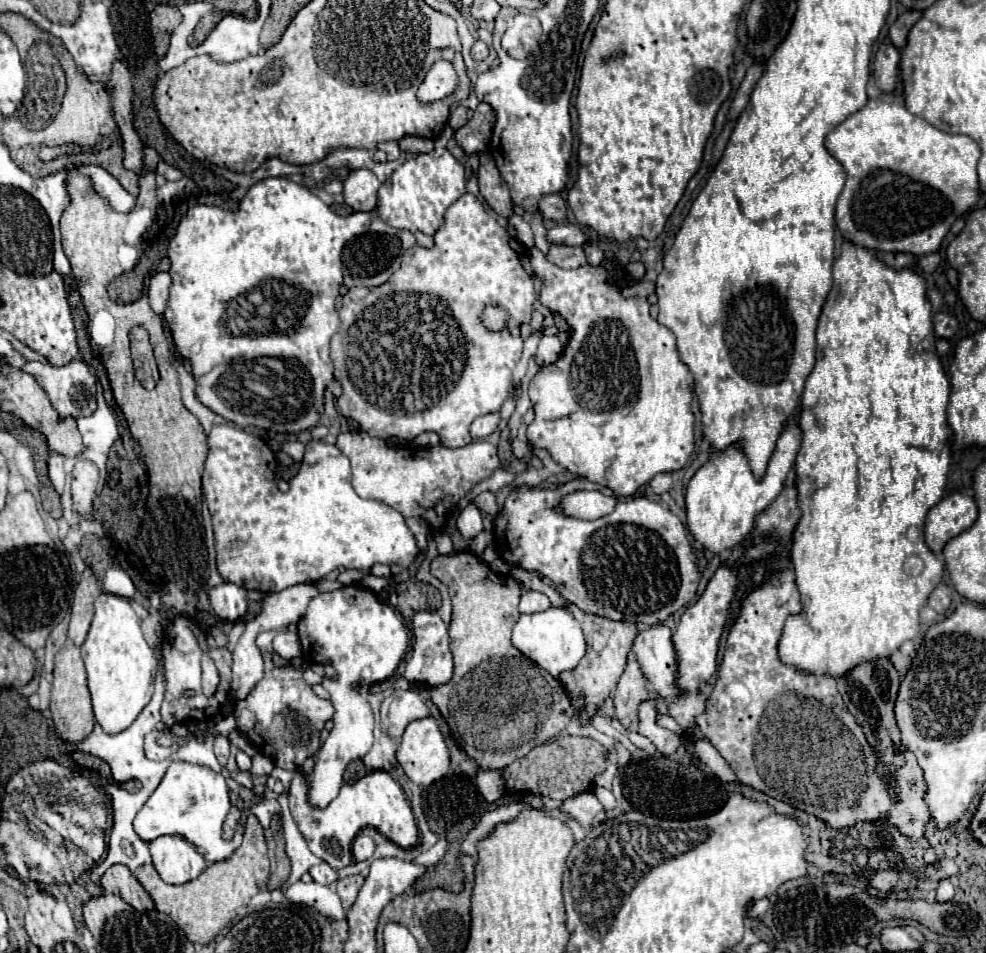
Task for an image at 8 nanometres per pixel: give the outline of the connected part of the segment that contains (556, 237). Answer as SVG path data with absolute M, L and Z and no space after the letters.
M554 225L548 229L548 241L558 243L558 245L572 245L572 247L582 247L588 241L588 235L578 227L578 225Z

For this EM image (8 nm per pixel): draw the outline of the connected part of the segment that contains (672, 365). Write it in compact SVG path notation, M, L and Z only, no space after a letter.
M540 251L530 253L530 265L532 265L536 277L542 279L542 289L540 289L542 305L548 307L550 311L562 315L570 327L570 341L568 341L562 357L552 365L542 367L530 383L530 399L534 403L534 413L536 413L534 421L528 425L530 445L532 447L542 445L542 449L546 449L552 455L552 459L558 465L562 465L564 469L568 469L572 475L600 483L604 487L610 487L618 497L634 495L642 485L646 485L658 473L664 473L664 471L672 473L672 471L682 469L694 451L694 413L692 413L694 377L692 377L690 369L684 365L684 361L680 361L674 333L650 317L650 303L646 297L624 297L622 289L612 281L612 273L604 265L594 267L594 265L586 263L586 265L580 265L578 269L560 269L554 263L550 263L546 259L546 255L542 255Z

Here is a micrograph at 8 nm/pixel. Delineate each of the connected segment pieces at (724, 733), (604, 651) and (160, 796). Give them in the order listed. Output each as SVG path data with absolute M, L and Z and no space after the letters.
M792 571L770 577L768 583L754 589L746 597L738 621L728 633L728 645L722 657L714 693L708 699L708 709L696 719L698 729L710 739L710 743L728 761L728 765L736 771L738 779L744 785L754 787L778 801L784 801L794 809L814 815L830 829L840 831L860 821L874 823L876 817L884 817L884 813L888 813L888 817L892 817L888 825L894 825L910 841L920 841L932 815L928 813L928 803L924 801L928 785L924 785L924 773L920 773L916 755L904 749L904 757L908 757L906 767L910 771L896 769L892 785L884 785L884 781L876 777L876 757L872 757L872 747L868 745L868 739L864 737L860 725L856 725L854 717L848 713L836 689L834 677L804 673L780 661L778 641L782 637L784 621L790 615L798 615L800 611L802 603Z
M568 605L568 609L572 611L572 615L582 623L584 635L586 635L586 655L582 657L582 661L572 669L572 671L564 671L560 675L560 683L564 685L566 693L570 697L582 693L586 695L586 709L582 713L582 723L588 723L588 719L598 711L598 707L604 703L604 699L612 693L612 689L616 687L620 675L624 673L626 667L626 657L632 649L632 641L638 633L636 623L628 623L628 621L612 621L606 617L598 617L598 615L590 615L590 613L582 613L578 607Z
M174 761L170 763L166 775L162 777L158 789L138 811L134 819L134 831L146 843L154 841L160 835L180 835L186 841L190 841L196 847L196 851L204 855L206 861L214 863L228 859L242 843L242 833L244 833L242 825L236 827L234 839L230 841L222 839L222 823L228 809L230 809L230 799L222 773L216 773L204 765Z

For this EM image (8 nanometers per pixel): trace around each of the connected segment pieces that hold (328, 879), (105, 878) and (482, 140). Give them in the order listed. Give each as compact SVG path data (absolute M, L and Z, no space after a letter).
M324 861L318 863L318 865L314 865L314 867L310 867L310 875L320 885L330 885L330 883L334 883L338 879L336 871L328 863L324 863Z
M124 865L111 866L101 878L101 886L118 895L132 905L136 911L150 911L154 909L152 897L146 893L146 889L134 879L131 871Z
M480 103L472 115L472 119L454 133L458 147L464 149L466 155L482 153L488 147L488 141L492 137L496 115L488 103Z

